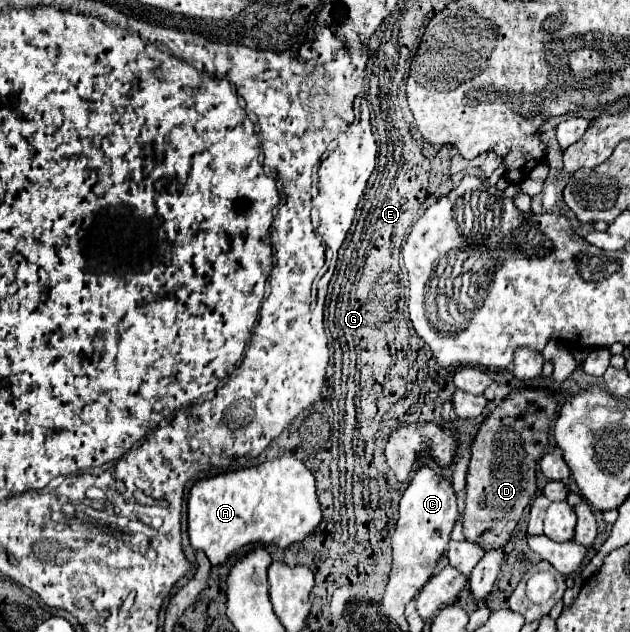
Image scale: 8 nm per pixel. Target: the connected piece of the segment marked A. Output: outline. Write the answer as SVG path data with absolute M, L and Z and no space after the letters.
M280 456L276 460L264 462L254 468L236 470L208 480L200 480L192 486L188 498L190 544L196 550L206 552L212 566L222 566L234 552L238 552L248 544L266 544L266 546L278 546L286 550L292 544L310 538L320 526L320 522L322 522L322 506L316 494L316 480L300 460L288 456Z

